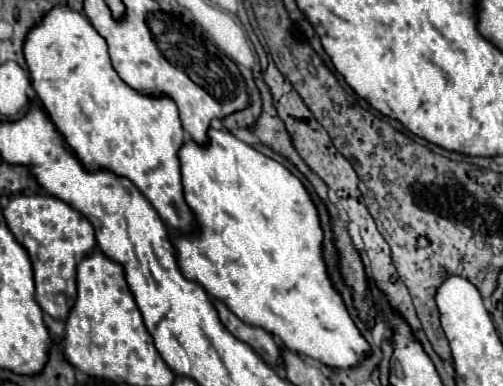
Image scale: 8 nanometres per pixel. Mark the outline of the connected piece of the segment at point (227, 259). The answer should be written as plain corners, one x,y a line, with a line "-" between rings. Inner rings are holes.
211,128
209,138
209,146
199,146
189,140
179,150
185,200
199,222
199,234
173,236
179,268
213,298
225,302
245,324
259,326
279,336
289,350
331,368
355,368
367,358
371,346
359,332
327,274
323,260
323,228
309,190
283,164
257,152
231,132

